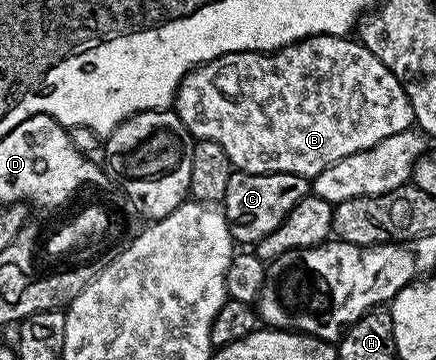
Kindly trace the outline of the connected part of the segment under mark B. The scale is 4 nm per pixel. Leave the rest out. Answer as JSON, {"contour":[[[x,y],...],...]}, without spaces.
{"contour":[[[319,33],[317,37],[295,41],[293,45],[275,49],[272,53],[227,53],[218,59],[196,66],[191,73],[184,76],[182,83],[176,89],[174,112],[178,115],[178,119],[182,119],[182,123],[186,123],[193,138],[218,143],[218,147],[222,147],[222,151],[230,155],[233,170],[241,173],[293,173],[309,179],[316,177],[326,167],[330,167],[330,163],[338,163],[338,159],[346,159],[346,155],[366,151],[382,143],[382,139],[390,135],[398,135],[413,128],[414,125],[410,99],[406,95],[404,85],[390,71],[390,67],[382,64],[366,46],[360,44],[359,40],[349,39],[347,36],[331,37],[328,33]]]}

